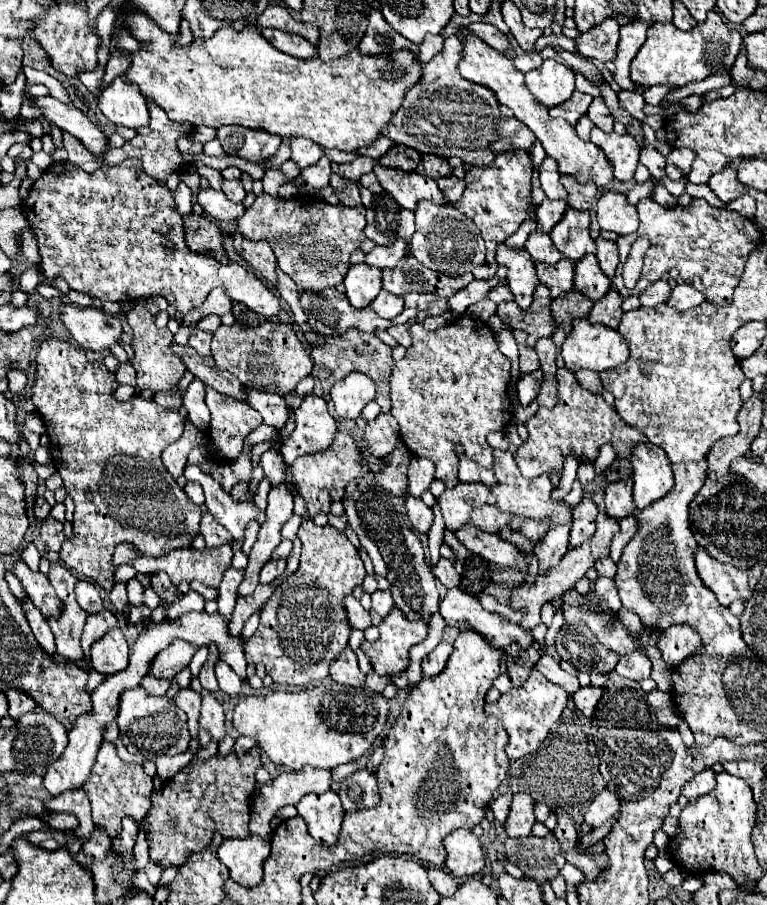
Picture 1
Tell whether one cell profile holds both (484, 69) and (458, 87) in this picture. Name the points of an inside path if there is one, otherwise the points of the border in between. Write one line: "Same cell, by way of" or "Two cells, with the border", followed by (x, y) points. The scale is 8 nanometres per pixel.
Two cells, with the border (459, 39), (462, 42), (461, 60), (458, 64), (460, 76), (464, 80), (468, 80), (468, 82), (489, 88), (489, 91), (496, 95), (501, 105)

